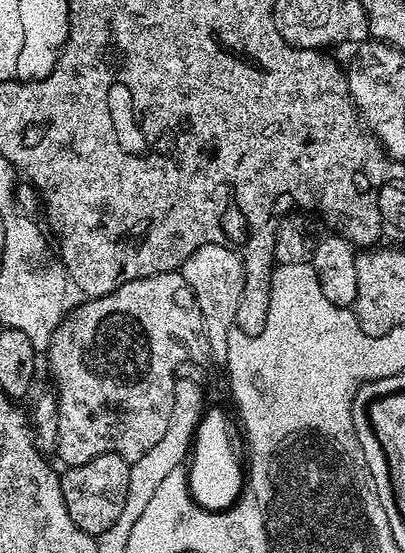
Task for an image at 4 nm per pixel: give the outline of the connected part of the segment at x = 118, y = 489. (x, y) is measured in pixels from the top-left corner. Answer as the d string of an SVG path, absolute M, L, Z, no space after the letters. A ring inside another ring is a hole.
M104 453L82 465L70 465L60 474L63 503L67 503L67 515L75 527L99 535L119 519L123 503L127 503L129 467L130 462L119 455Z

